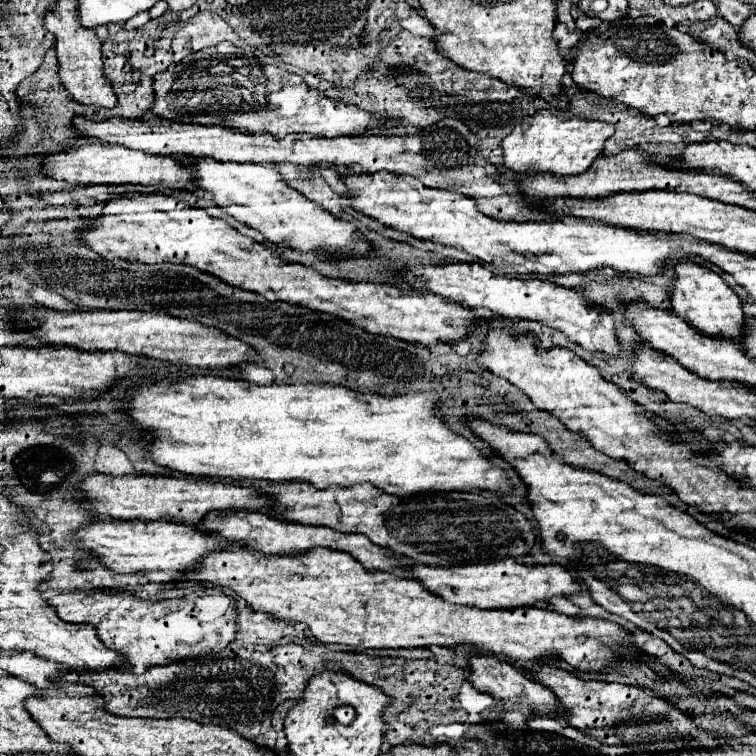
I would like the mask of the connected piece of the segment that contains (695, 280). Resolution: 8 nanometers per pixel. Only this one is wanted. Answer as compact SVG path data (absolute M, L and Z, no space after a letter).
M680 261L674 267L676 277L672 281L670 287L666 287L668 295L670 295L670 303L672 303L672 311L678 317L688 319L688 323L692 327L696 327L698 331L706 333L706 335L720 335L720 337L728 337L728 339L738 339L742 335L742 323L744 323L744 313L742 313L742 301L738 299L738 295L726 285L726 281L702 267L696 265L692 261Z

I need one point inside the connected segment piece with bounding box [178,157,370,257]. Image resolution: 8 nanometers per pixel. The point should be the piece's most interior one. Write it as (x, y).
(255, 195)

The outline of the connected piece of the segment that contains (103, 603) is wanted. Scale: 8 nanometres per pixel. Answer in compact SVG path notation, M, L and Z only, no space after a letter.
M74 591L74 593L58 593L48 597L48 605L56 609L58 617L66 623L88 623L96 627L98 639L112 651L116 651L122 661L116 665L118 669L132 671L136 675L142 675L148 667L154 665L166 665L174 663L174 659L186 659L190 655L204 655L222 651L228 643L234 641L236 635L236 603L230 597L230 603L224 607L224 601L228 601L226 595L212 595L216 591L200 591L200 595L188 595L182 599L168 599L168 601L144 601L134 595L110 595L106 591Z

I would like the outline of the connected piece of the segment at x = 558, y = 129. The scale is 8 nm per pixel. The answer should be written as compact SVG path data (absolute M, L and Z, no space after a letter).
M536 111L524 117L524 121L514 127L506 139L502 139L504 167L514 173L534 173L548 171L556 175L578 175L586 171L594 159L602 153L606 139L614 135L614 125L590 119L558 119L550 111Z

